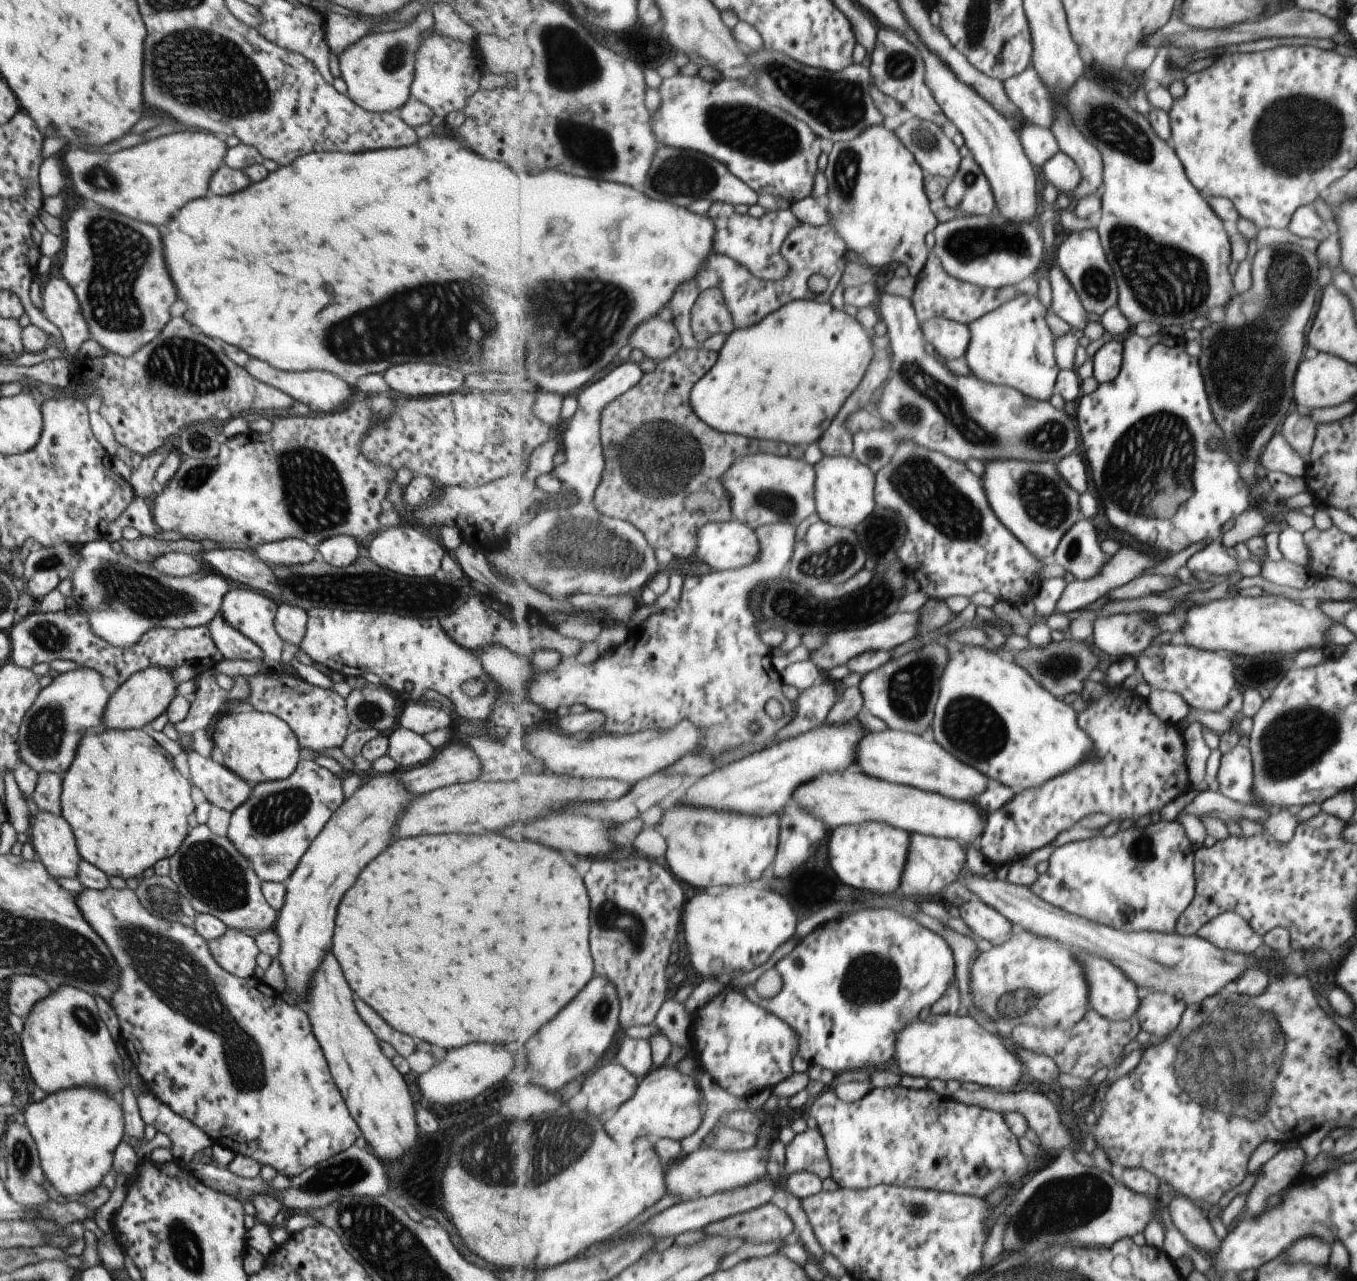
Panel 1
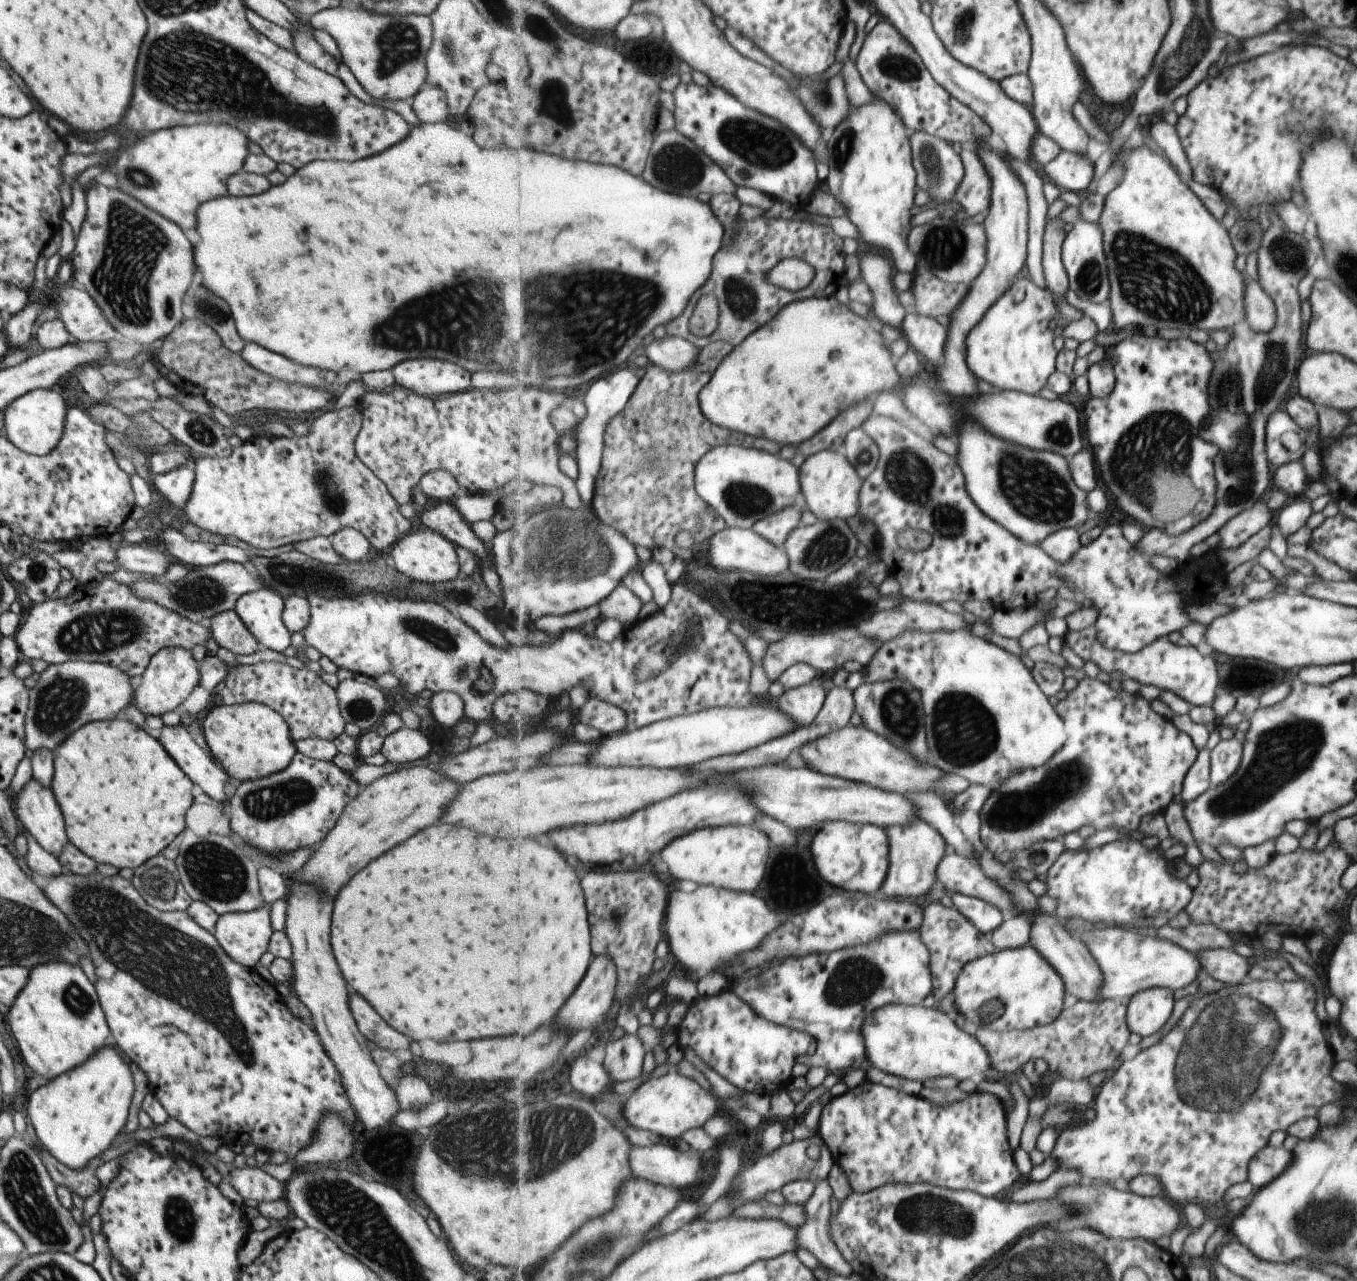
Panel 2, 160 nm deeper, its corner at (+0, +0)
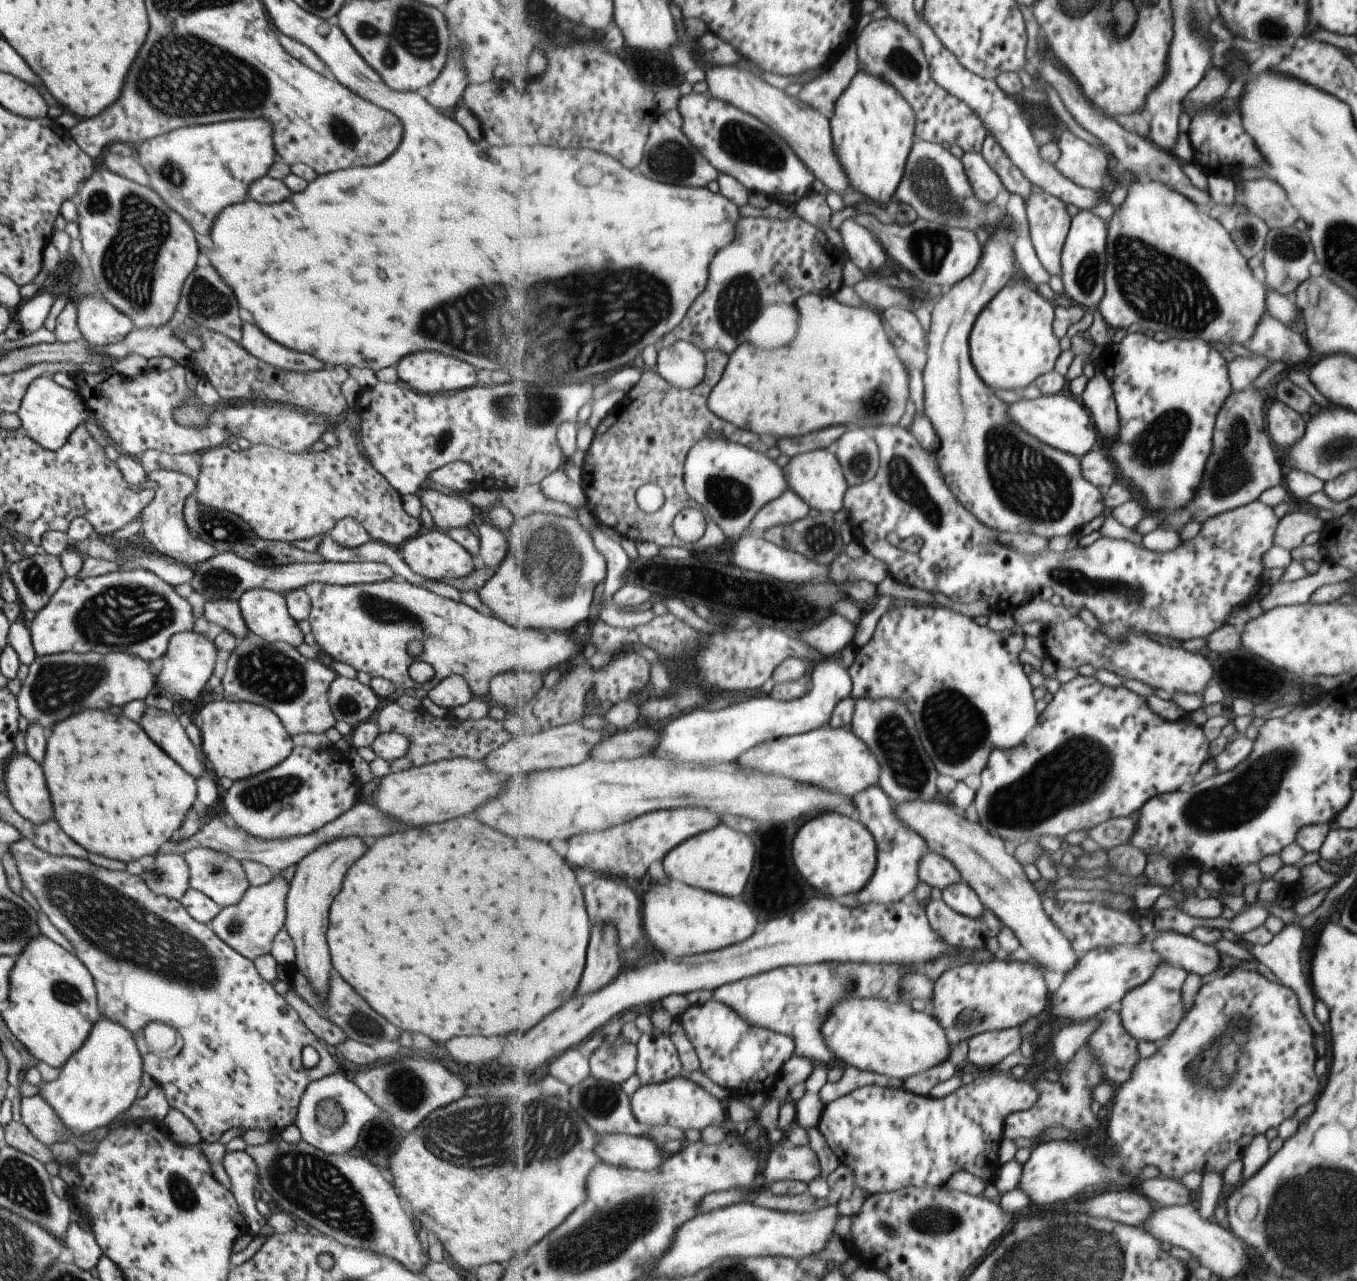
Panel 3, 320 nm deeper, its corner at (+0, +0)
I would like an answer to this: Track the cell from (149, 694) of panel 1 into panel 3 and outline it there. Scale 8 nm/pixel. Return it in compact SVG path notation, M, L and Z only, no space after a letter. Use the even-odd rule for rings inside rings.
M192 629L171 635L165 654L161 656L162 664L156 674L155 692L171 696L179 702L190 702L204 690L203 686L211 676L217 658L214 642L209 641L205 636L206 634L196 633Z

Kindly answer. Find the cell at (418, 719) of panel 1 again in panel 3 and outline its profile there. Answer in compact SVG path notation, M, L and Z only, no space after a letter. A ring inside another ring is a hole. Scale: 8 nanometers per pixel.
M449 675L431 687L426 692L426 697L433 704L450 711L452 708L469 702L472 692L467 681L461 675Z

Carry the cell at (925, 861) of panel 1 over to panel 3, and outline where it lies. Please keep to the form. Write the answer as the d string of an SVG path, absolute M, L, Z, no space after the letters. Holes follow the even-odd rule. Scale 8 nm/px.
M873 785L854 794L857 802L858 820L861 821L873 834L878 842L878 865L871 880L858 892L856 898L861 905L870 903L890 905L903 900L907 894L914 892L921 880L918 870L922 856L929 851L928 842L912 828L898 818L894 810L893 800L881 788Z

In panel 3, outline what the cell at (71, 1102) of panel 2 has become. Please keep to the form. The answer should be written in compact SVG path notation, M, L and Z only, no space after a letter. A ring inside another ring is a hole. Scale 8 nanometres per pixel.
M99 1016L91 1025L82 1045L64 1062L56 1079L40 1085L41 1098L55 1111L61 1122L74 1137L92 1132L99 1126L108 1126L134 1101L143 1074L142 1058L138 1046L128 1030L119 1023Z

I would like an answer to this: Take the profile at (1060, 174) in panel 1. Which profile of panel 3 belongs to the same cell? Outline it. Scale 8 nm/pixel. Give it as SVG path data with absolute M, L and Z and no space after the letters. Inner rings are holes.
M1068 129L1059 141L1062 155L1055 166L1067 178L1079 186L1091 190L1104 190L1104 181L1109 172L1109 158L1105 150L1087 144Z

